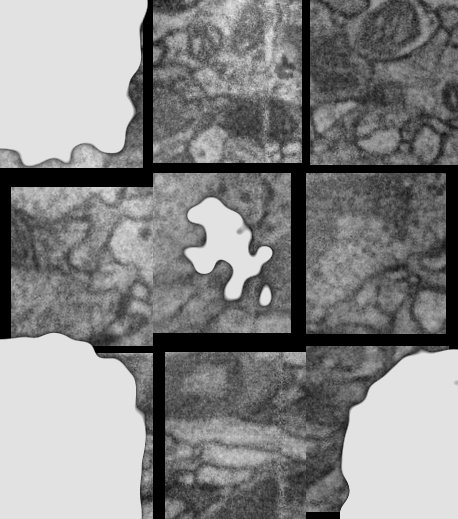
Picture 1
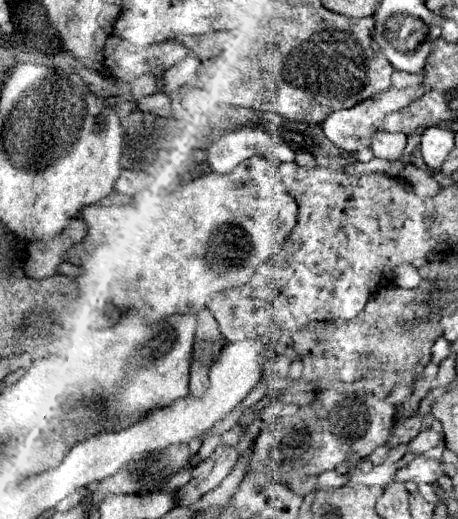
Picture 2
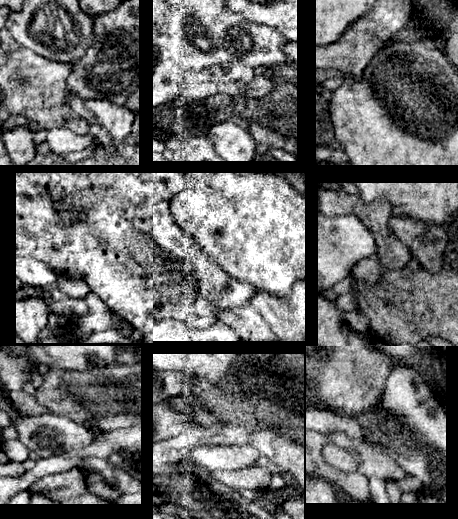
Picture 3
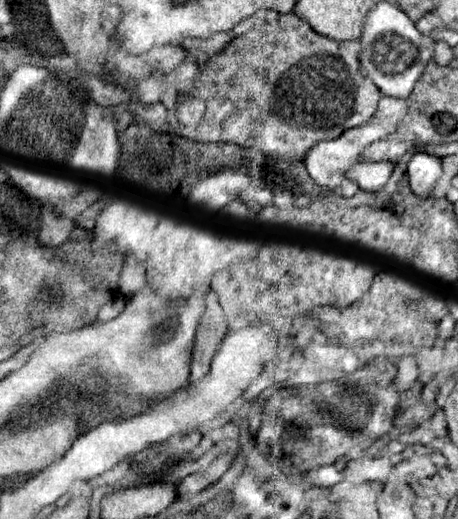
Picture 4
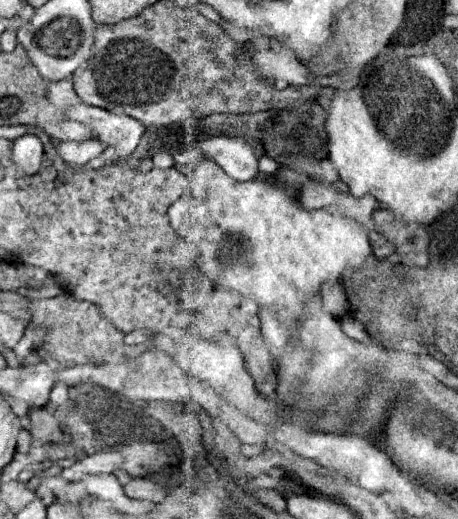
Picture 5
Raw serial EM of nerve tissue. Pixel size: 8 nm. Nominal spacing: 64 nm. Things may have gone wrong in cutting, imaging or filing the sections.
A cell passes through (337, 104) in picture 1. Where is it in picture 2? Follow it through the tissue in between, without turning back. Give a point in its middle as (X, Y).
(352, 130)

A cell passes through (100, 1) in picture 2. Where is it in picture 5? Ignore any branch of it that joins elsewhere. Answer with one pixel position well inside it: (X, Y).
(361, 32)

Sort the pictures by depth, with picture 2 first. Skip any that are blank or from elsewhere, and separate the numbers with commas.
2, 4, 5, 3, 1

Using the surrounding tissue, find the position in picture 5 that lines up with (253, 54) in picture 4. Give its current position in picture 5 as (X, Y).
(198, 39)

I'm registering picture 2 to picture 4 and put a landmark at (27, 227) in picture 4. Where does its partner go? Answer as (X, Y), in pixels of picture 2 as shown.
(13, 258)

